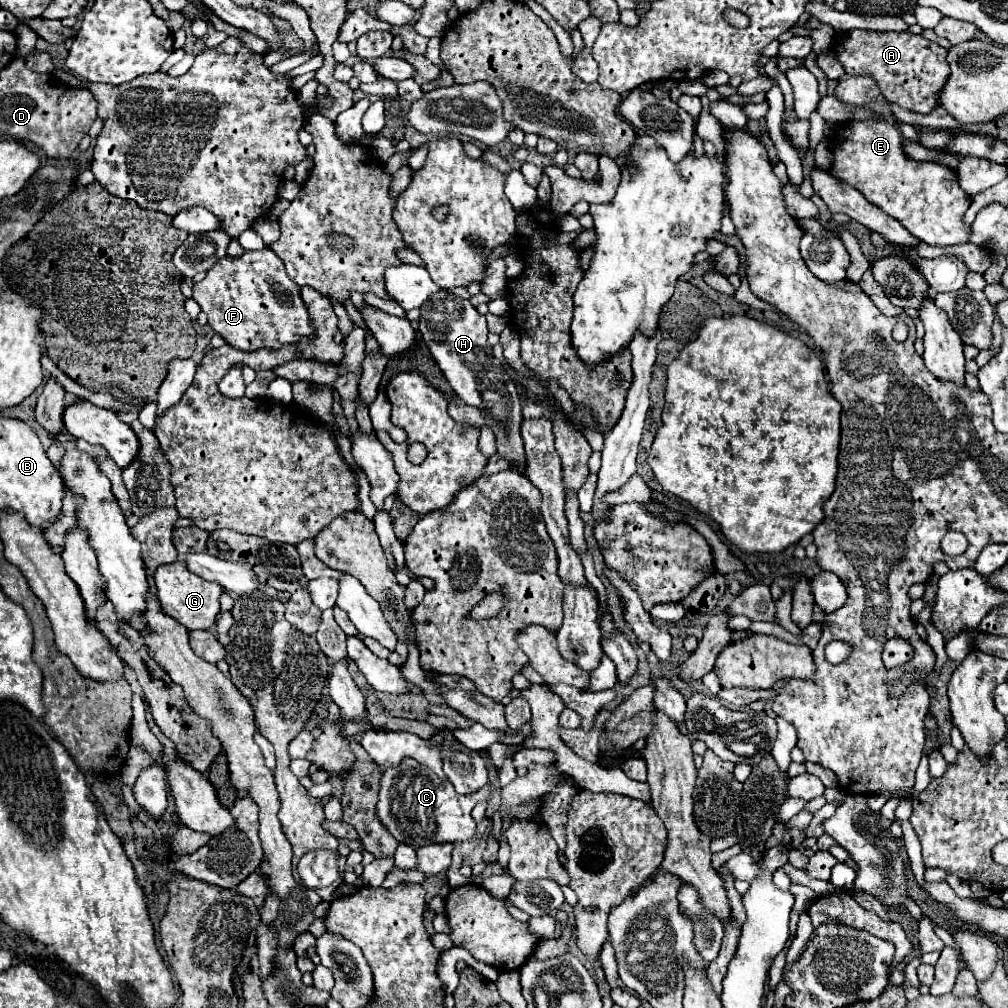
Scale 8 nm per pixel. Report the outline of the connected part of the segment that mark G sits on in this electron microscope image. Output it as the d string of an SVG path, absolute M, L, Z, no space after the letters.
M174 561L168 565L158 567L154 573L154 583L156 583L156 595L162 605L162 611L170 617L174 617L178 623L182 623L186 629L210 629L220 613L220 593L222 587L218 583L202 581L202 577L186 571L184 561Z

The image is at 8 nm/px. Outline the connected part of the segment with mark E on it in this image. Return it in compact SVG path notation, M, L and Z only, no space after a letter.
M842 75L838 79L836 89L834 89L834 97L840 99L842 103L846 103L846 105L852 105L852 107L870 107L876 113L876 117L862 119L862 121L852 119L852 121L846 121L846 123L838 123L834 127L834 133L828 137L832 157L834 157L830 173L836 179L840 179L840 181L848 183L850 187L858 189L870 203L878 205L884 213L898 219L922 243L936 245L936 247L968 243L970 235L972 235L972 229L970 229L970 225L964 223L964 213L970 207L970 195L966 195L958 187L958 175L952 169L948 169L940 163L914 161L904 153L904 135L900 131L898 119L890 111L890 103L882 97L882 91L880 91L878 83L874 83L874 79L870 75Z

